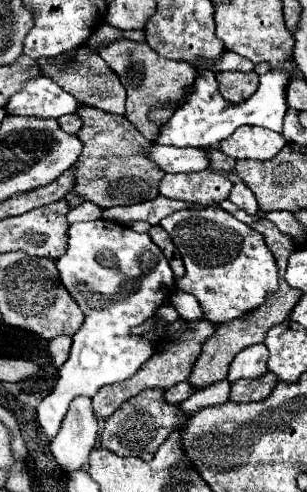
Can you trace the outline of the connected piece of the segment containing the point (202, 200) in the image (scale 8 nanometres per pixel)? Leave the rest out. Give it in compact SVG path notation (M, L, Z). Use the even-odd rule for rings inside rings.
M212 169L198 171L198 173L170 173L170 175L164 175L164 179L160 181L160 195L168 197L168 199L186 201L196 207L208 207L210 203L220 203L220 201L228 199L230 189L232 189L232 183L224 175L214 173Z

